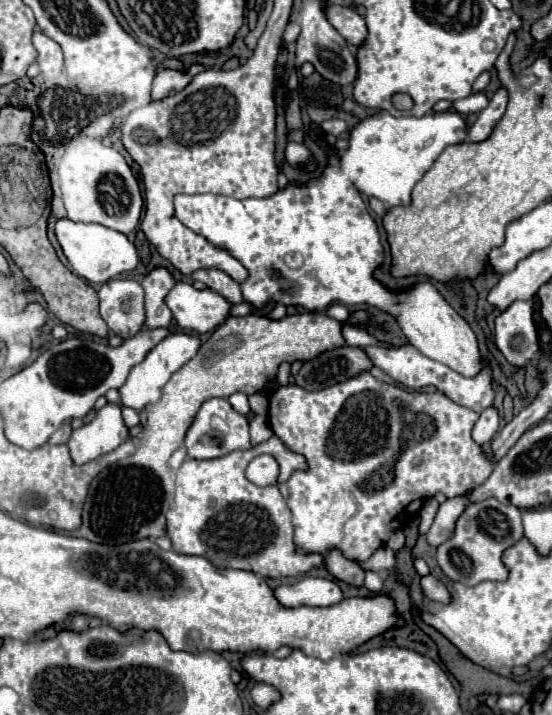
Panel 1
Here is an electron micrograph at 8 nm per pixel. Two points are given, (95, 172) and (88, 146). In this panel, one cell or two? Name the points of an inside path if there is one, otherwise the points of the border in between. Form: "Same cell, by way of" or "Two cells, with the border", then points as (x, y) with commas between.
Same cell, by way of (91, 159)

